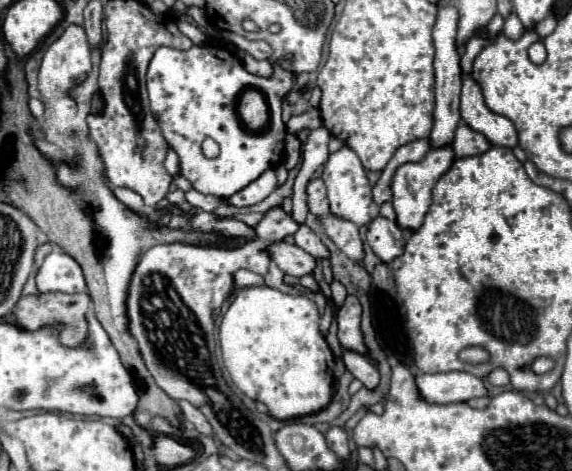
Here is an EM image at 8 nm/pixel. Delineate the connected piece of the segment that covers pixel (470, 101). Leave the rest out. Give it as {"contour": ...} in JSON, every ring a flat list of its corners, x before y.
{"contour":[[463,74,463,90,461,90,461,118,469,128,481,132,493,146,515,148,517,146,517,130,513,122,505,116,491,112,485,106,479,84]]}

